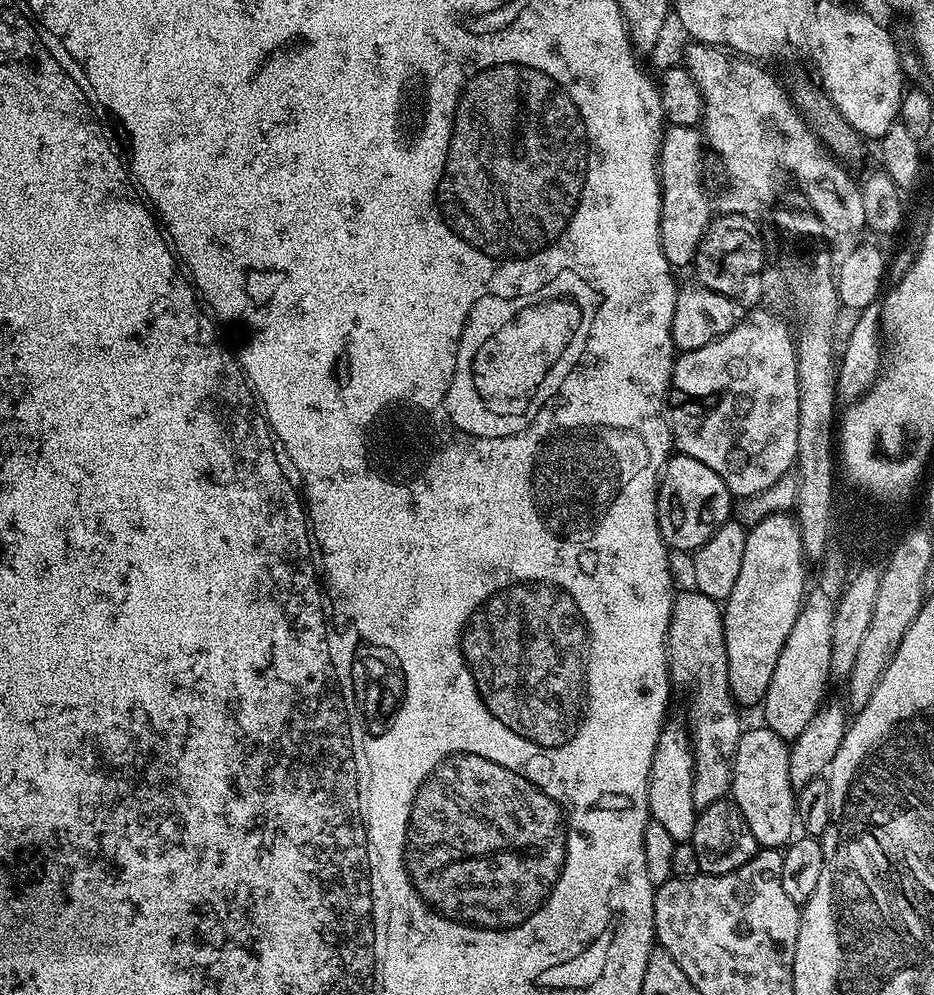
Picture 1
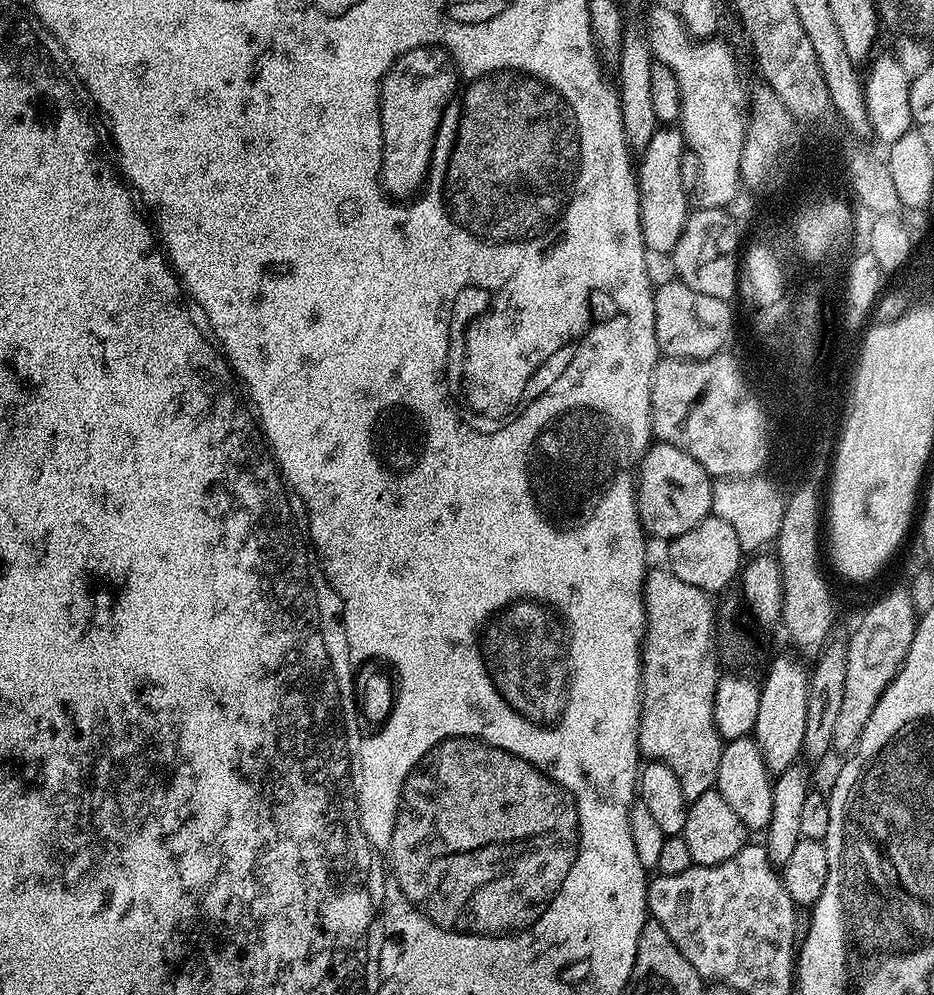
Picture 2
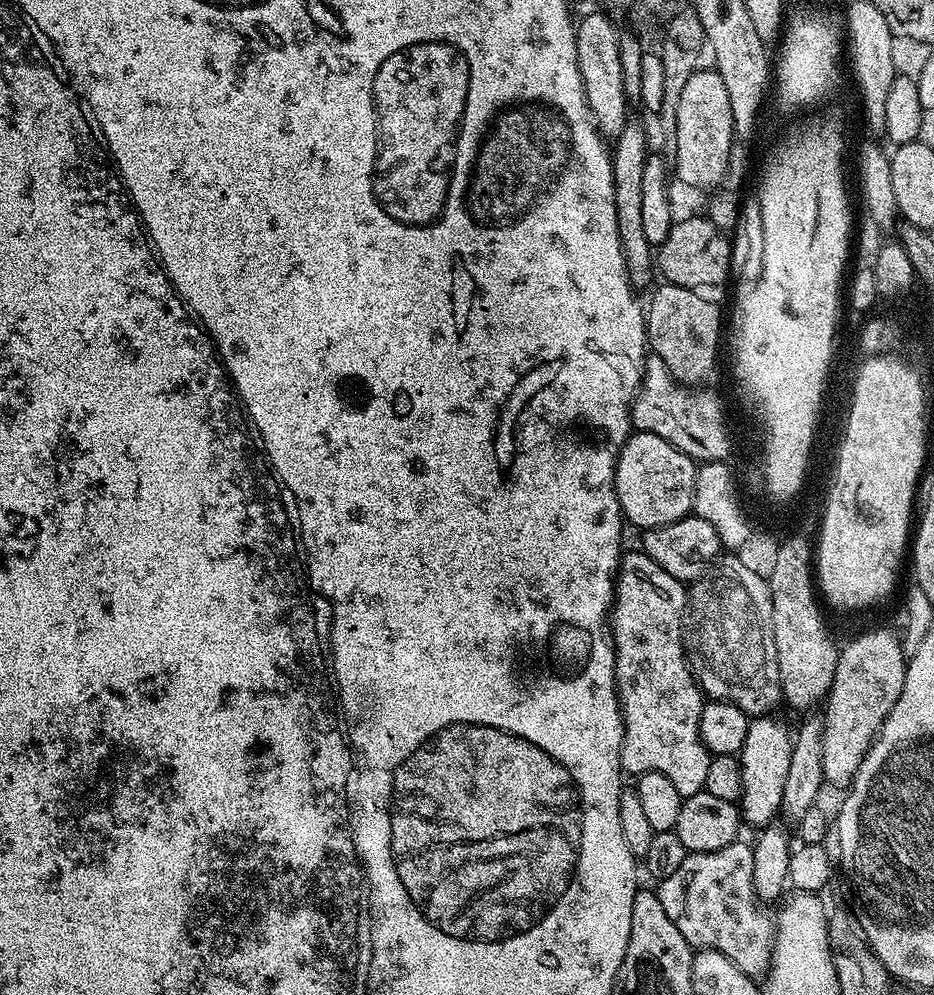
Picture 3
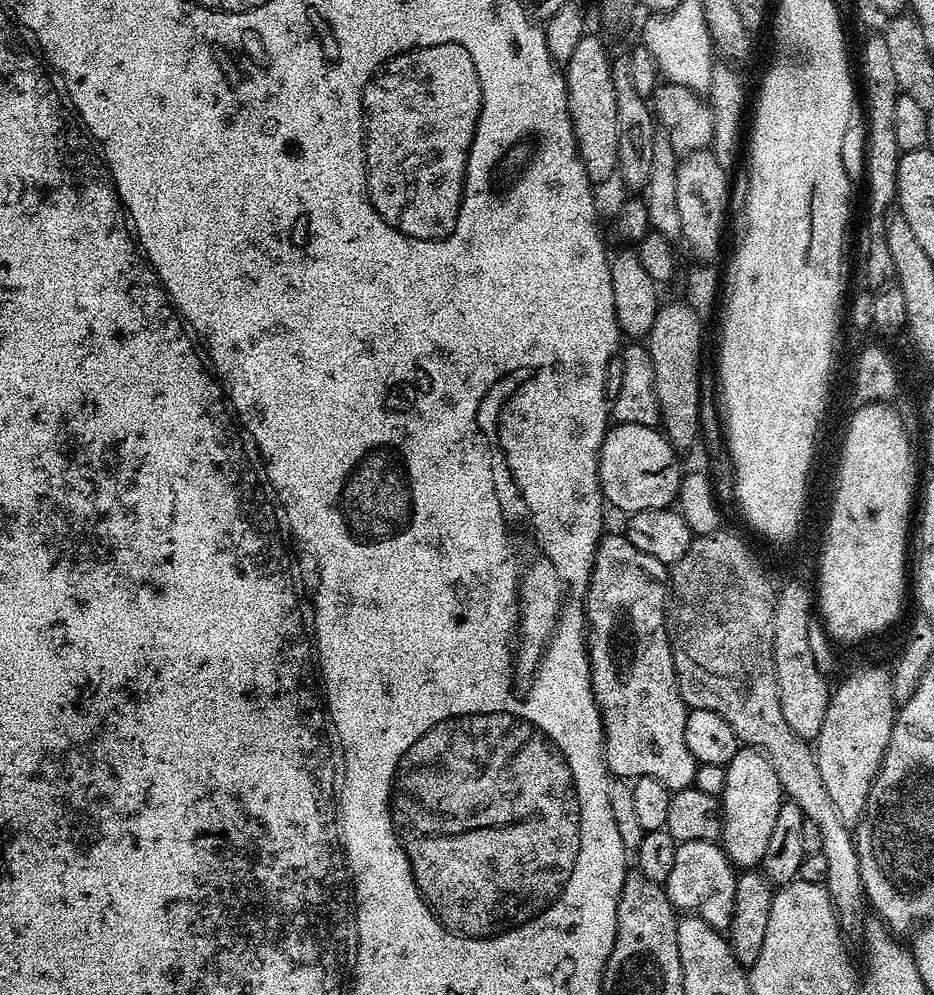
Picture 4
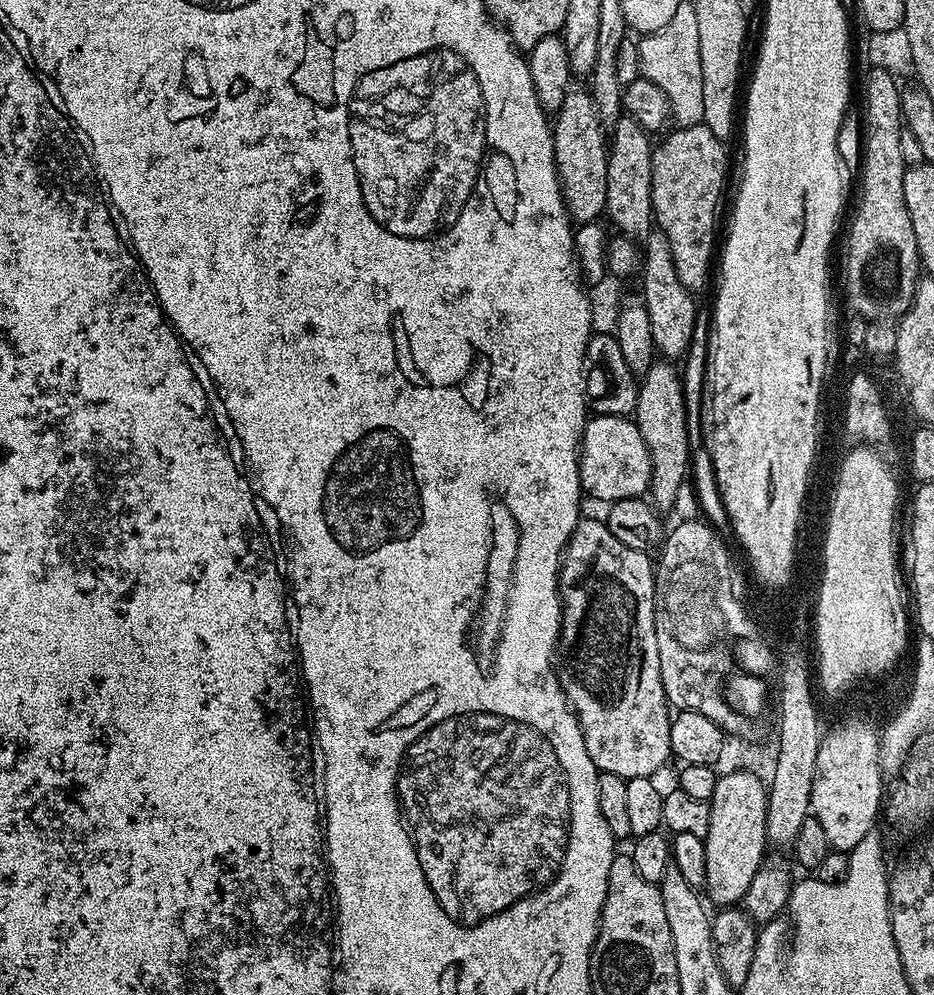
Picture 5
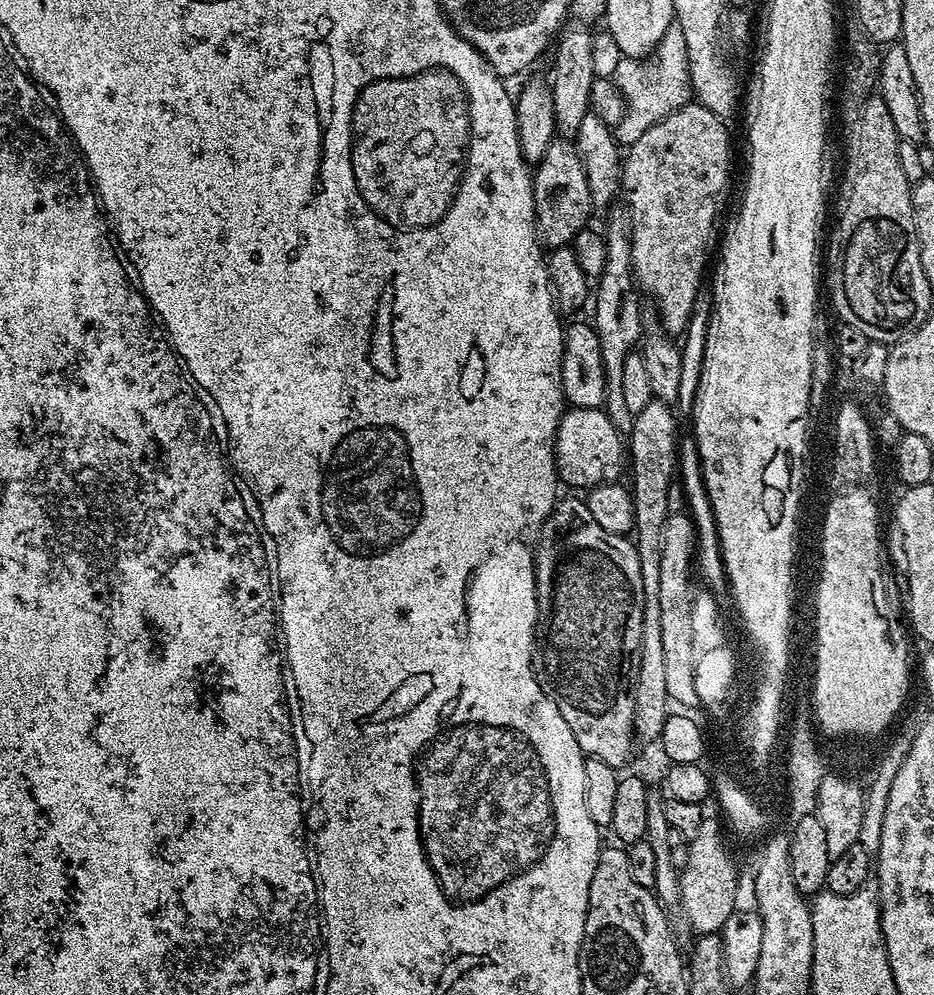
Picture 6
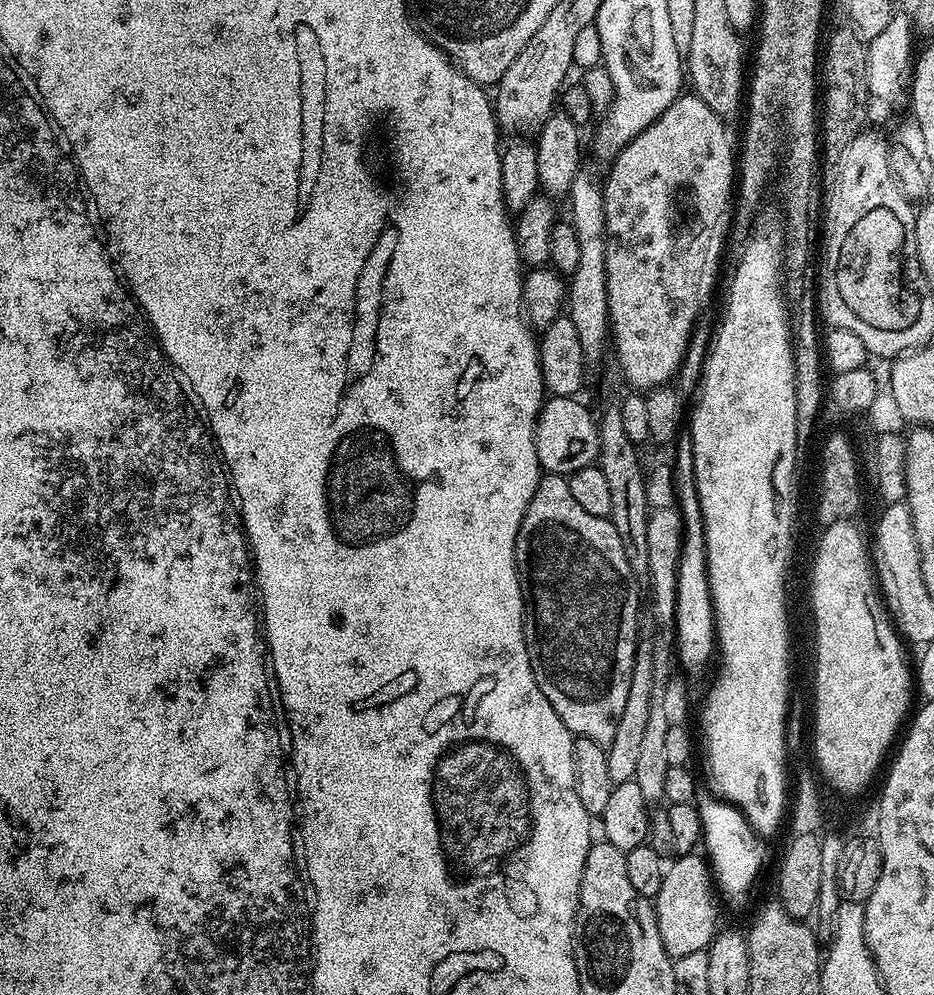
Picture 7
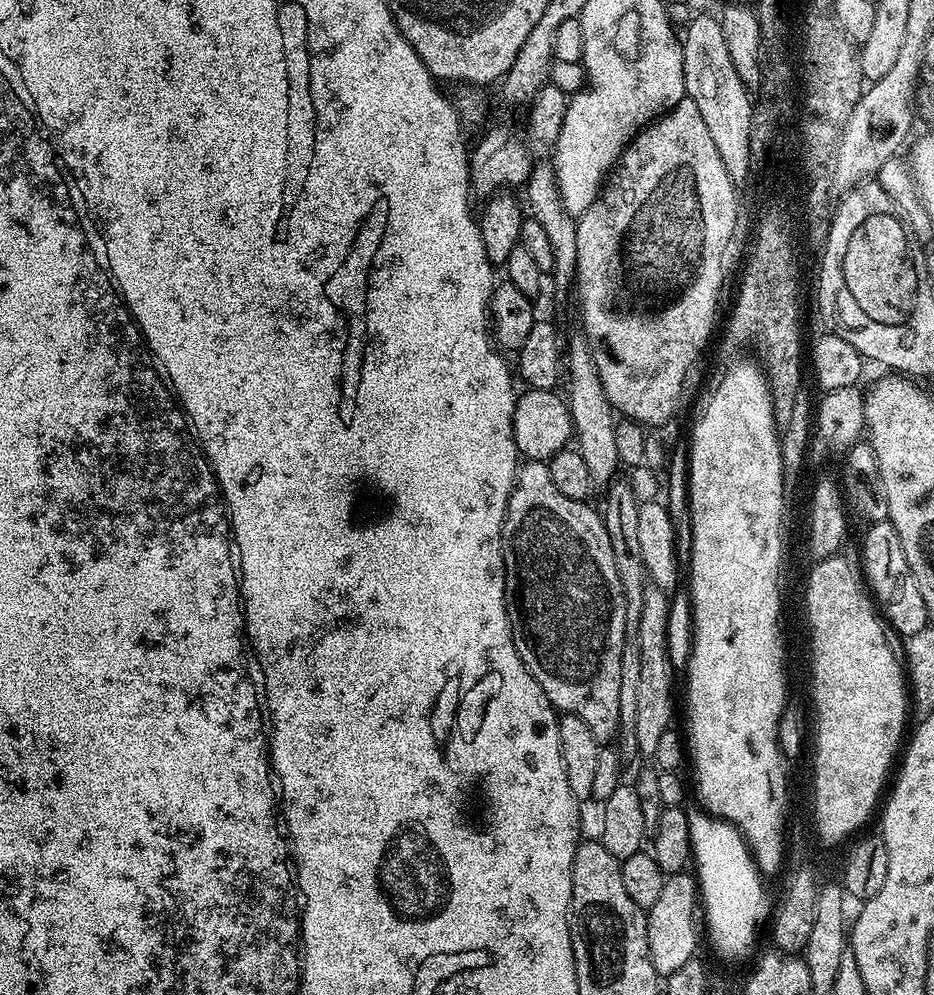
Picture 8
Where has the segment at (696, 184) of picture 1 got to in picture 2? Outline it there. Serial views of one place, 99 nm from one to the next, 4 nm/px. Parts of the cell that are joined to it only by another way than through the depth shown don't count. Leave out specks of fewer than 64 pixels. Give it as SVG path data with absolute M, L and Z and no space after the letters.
M676 126L657 127L656 133L638 156L640 183L640 221L644 231L644 246L649 253L667 257L678 246L682 230L688 221L690 205L684 193L684 134Z

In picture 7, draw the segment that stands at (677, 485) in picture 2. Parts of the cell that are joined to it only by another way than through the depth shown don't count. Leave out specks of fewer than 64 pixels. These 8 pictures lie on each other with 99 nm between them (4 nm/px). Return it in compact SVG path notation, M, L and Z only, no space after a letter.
M549 395L536 420L536 453L545 473L569 477L573 472L597 463L600 455L600 431L597 417L576 396Z

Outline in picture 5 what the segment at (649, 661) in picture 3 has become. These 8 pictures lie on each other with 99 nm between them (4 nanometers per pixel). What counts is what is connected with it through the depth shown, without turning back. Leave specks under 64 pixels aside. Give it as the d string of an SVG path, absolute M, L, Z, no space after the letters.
M581 519L577 524L574 534L568 539L568 546L564 550L560 561L560 642L558 645L558 675L560 677L560 687L564 690L564 696L568 699L568 705L576 713L583 740L586 742L586 752L590 755L590 760L594 762L599 773L606 772L616 774L624 780L630 781L636 777L646 777L657 775L657 771L671 759L670 746L670 726L672 716L670 715L670 705L664 696L662 686L662 674L660 665L652 662L644 664L644 652L654 654L658 650L658 634L654 630L654 610L656 609L656 569L654 560L648 552L639 552L633 548L628 548L614 534L610 534L607 523L603 519L588 520Z

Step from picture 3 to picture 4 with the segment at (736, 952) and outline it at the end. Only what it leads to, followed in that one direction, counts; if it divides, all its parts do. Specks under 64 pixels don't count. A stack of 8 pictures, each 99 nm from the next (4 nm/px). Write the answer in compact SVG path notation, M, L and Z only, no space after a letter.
M682 842L674 850L674 866L670 869L666 891L677 913L697 916L702 922L724 930L732 923L737 875L732 859L719 843Z

